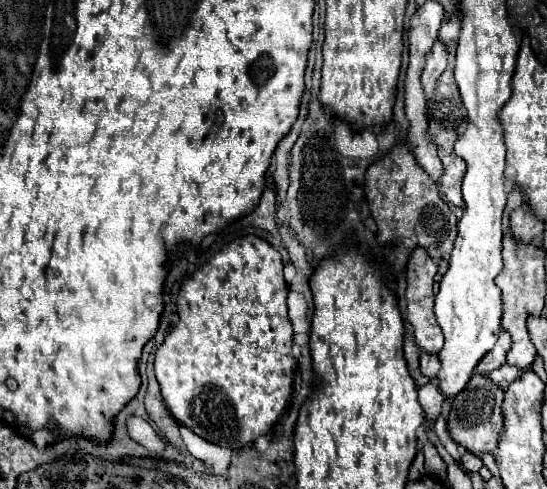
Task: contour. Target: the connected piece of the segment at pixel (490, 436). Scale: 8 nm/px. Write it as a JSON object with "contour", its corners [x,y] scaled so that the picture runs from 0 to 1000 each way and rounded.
{"contour":[[[868,761],[850,789],[843,806],[835,806],[824,822],[824,843],[821,843],[821,888],[824,896],[850,912],[865,928],[879,924],[898,924],[909,916],[912,904],[912,883],[920,879],[920,793],[912,793],[905,781],[894,777],[894,769],[883,769]]]}

